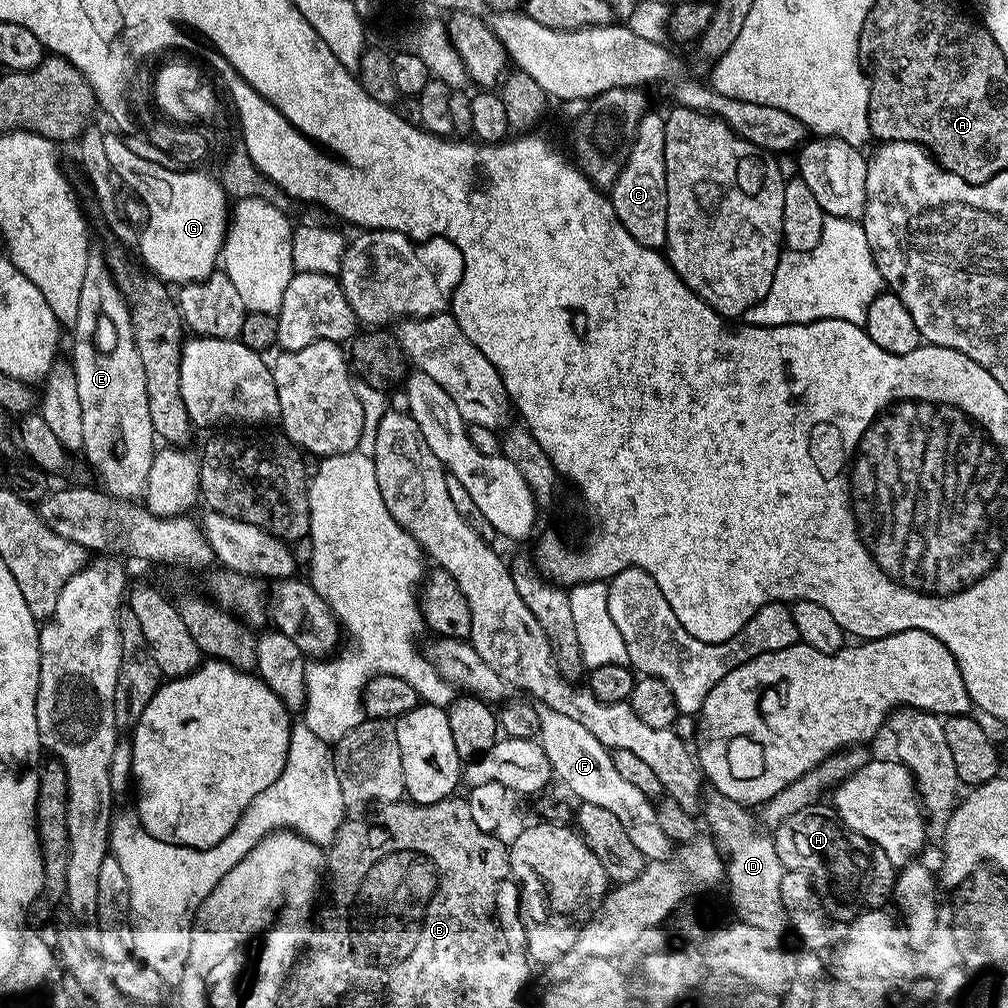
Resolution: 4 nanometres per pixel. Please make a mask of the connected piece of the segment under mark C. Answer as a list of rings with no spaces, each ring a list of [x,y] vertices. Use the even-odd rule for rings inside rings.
[[[652,110],[645,111],[644,117],[638,122],[636,127],[636,135],[630,141],[630,147],[624,157],[624,165],[620,168],[620,173],[616,175],[616,180],[612,183],[610,189],[610,199],[614,210],[618,214],[618,218],[622,222],[622,226],[627,232],[634,237],[642,246],[647,248],[663,249],[666,245],[666,166],[664,165],[664,146],[666,144],[666,126],[664,125],[665,117],[659,116],[658,113]]]

